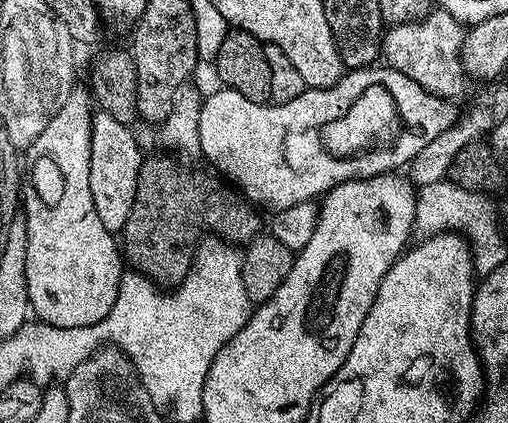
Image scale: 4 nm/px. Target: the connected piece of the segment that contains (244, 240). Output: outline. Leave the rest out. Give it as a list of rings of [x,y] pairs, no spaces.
[[[149,155],[140,168],[138,190],[134,194],[134,206],[126,218],[126,226],[122,233],[122,252],[127,263],[140,275],[147,276],[153,284],[175,286],[181,284],[186,278],[192,260],[196,256],[197,247],[205,234],[227,240],[233,246],[247,245],[248,241],[253,240],[261,231],[259,216],[261,213],[245,200],[239,191],[233,190],[215,175],[207,176],[202,169],[191,168],[190,165],[175,160],[172,157],[175,155],[164,155],[168,156]]]

